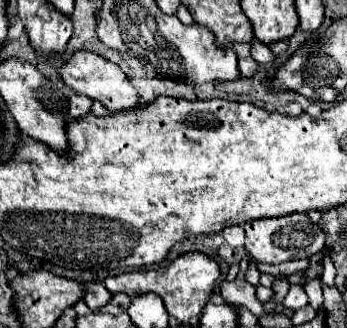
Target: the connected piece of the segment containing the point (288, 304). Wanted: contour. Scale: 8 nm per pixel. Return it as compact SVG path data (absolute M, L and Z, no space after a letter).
M291 284L288 294L283 300L283 306L294 311L308 304L308 296L304 288L299 285Z

